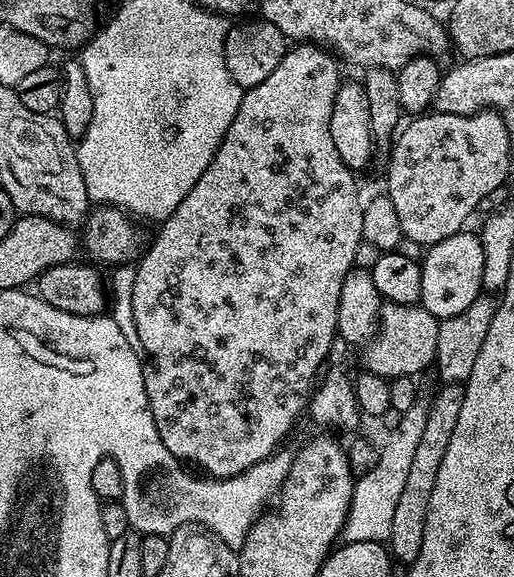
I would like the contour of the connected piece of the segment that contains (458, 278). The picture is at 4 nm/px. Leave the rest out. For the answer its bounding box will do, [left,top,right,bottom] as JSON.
[419,229,484,320]

